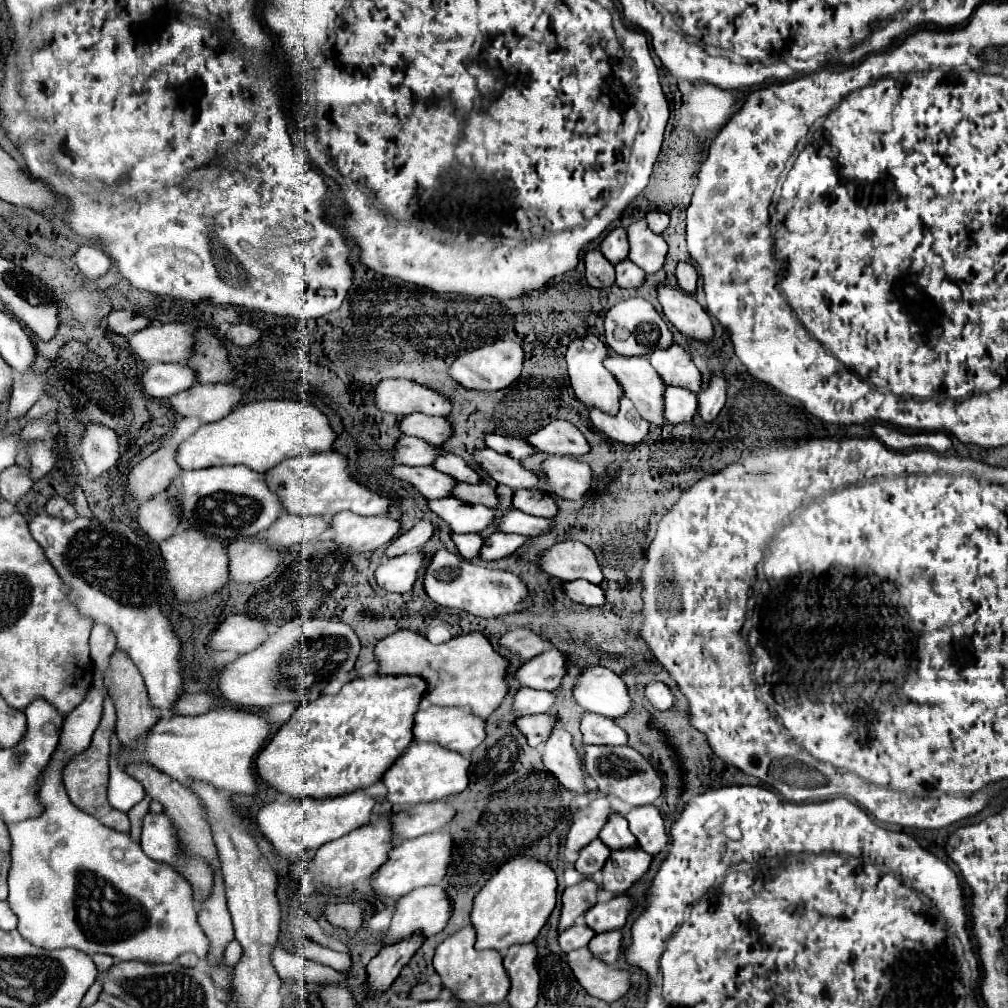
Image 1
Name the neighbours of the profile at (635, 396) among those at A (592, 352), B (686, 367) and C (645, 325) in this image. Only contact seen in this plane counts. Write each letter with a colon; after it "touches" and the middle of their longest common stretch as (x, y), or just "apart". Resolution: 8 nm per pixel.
A: touches (611, 373)
B: touches (656, 371)
C: touches (629, 356)

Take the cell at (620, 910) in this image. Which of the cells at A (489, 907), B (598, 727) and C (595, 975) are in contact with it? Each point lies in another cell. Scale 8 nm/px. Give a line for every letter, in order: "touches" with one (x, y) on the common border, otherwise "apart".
A: apart
B: apart
C: apart

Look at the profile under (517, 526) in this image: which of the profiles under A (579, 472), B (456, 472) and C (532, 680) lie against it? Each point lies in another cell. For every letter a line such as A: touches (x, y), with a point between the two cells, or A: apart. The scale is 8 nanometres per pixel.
A: apart
B: apart
C: apart

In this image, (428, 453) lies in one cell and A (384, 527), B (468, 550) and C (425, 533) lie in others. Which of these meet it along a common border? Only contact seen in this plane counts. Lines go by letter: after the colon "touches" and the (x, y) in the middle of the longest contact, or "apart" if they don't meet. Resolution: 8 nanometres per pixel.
A: apart
B: apart
C: apart

